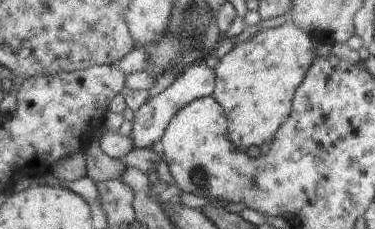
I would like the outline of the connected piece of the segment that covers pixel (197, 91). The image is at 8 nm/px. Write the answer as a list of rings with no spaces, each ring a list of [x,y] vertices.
[[[204,62],[192,64],[186,72],[176,77],[175,82],[161,94],[152,97],[146,105],[143,105],[135,112],[133,123],[132,139],[135,148],[154,148],[160,147],[167,129],[179,111],[182,111],[189,103],[194,100],[205,98],[212,95],[215,88],[215,70],[207,66]]]

